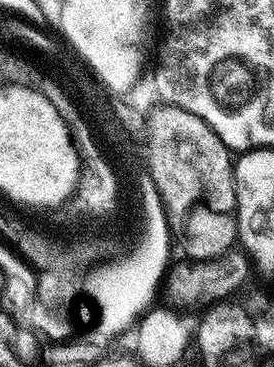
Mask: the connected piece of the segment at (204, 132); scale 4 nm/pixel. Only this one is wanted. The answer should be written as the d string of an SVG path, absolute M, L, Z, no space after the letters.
M168 106L165 111L159 111L152 125L156 132L156 143L152 147L152 176L178 249L180 246L187 253L184 255L191 260L221 258L237 242L235 167L232 151L215 135L213 128L205 124L205 120L193 116L193 112L185 112L185 108Z

